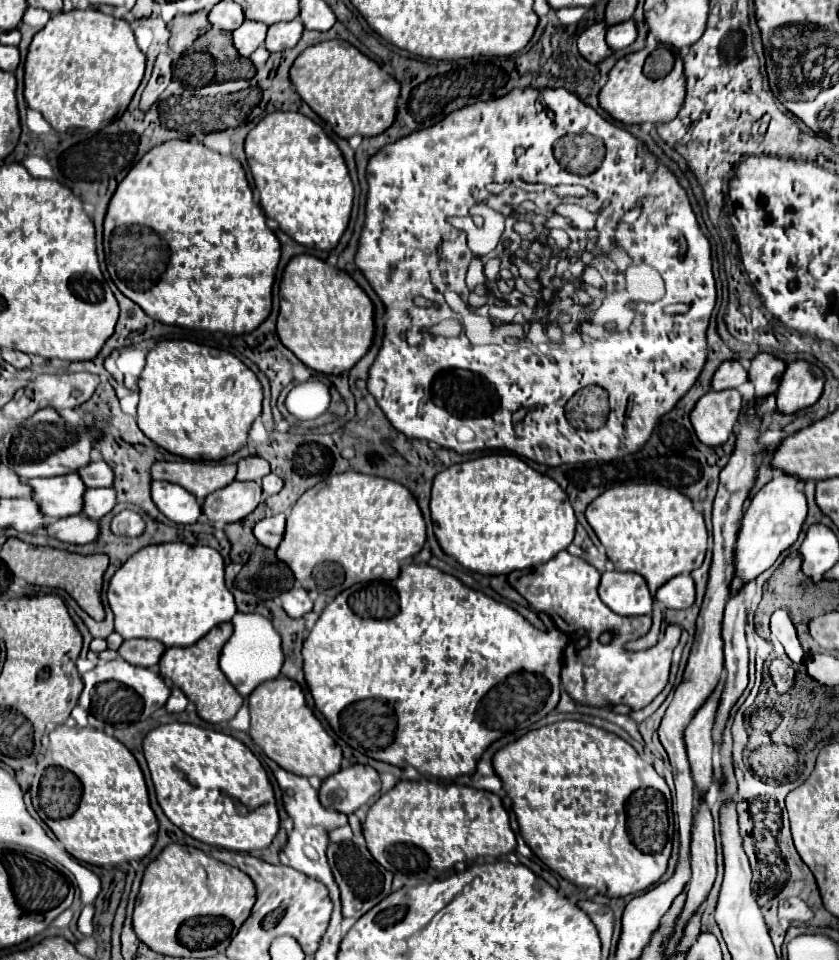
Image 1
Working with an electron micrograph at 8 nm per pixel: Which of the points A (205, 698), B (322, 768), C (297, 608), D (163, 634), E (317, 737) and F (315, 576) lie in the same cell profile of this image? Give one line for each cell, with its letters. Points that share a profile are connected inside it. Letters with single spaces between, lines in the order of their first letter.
A
B E
C
D
F

